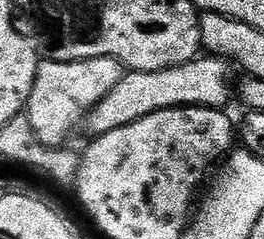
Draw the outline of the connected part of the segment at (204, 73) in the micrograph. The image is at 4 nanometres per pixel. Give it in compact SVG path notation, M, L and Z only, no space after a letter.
M200 56L193 62L186 62L177 68L165 68L161 72L133 70L124 73L123 79L117 84L117 88L113 88L113 92L109 92L109 96L88 114L85 130L88 130L91 136L108 134L117 128L125 128L125 124L140 122L142 118L149 116L153 112L161 112L178 106L208 106L214 110L226 107L228 105L226 102L233 98L231 70L233 71L232 63L226 62L223 58Z

